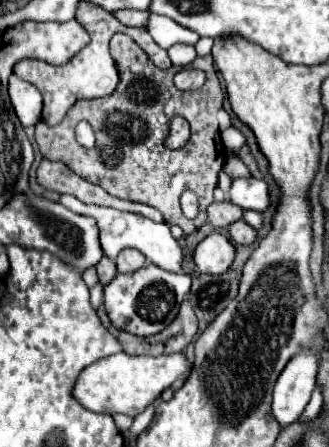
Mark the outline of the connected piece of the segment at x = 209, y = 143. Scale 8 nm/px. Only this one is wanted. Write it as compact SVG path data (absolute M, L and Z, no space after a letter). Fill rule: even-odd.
M116 34L112 38L112 42L110 42L110 52L112 52L112 56L114 56L114 60L118 64L118 72L120 72L120 82L118 82L116 90L110 96L106 96L106 98L92 98L92 100L76 102L68 110L66 118L58 126L38 124L38 128L36 128L38 130L38 148L40 148L44 158L64 162L78 176L86 178L88 182L94 182L94 184L102 186L108 194L124 198L124 200L148 204L148 206L160 210L168 224L178 224L184 230L184 234L192 234L202 224L206 224L206 206L210 206L214 202L212 192L214 192L216 182L218 182L218 172L222 170L224 160L226 160L224 146L222 146L220 132L218 132L218 120L216 120L216 112L224 104L224 92L220 88L220 80L216 76L216 70L214 70L214 64L212 64L212 56L202 56L202 58L198 56L192 62L194 68L200 68L200 70L206 72L204 86L198 88L198 90L180 92L174 86L174 82L172 82L172 78L176 74L176 66L172 66L168 70L156 68L150 62L150 58L144 54L144 50L140 50L140 46L130 36ZM174 116L182 116L190 124L190 140L180 150L168 150L164 146L164 140L166 140L168 130L170 130L170 120ZM80 120L90 122L90 126L96 132L96 146L92 150L86 150L84 146L80 146L76 142L74 130L76 130L76 124ZM188 188L194 190L198 194L198 198L200 198L200 214L198 214L196 220L184 218L182 208L180 208L180 194L184 190L188 190Z

